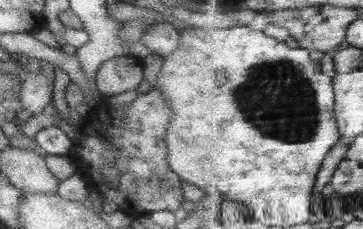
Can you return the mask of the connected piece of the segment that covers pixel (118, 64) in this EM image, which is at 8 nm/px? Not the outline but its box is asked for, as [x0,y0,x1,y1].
[96,55,143,96]

